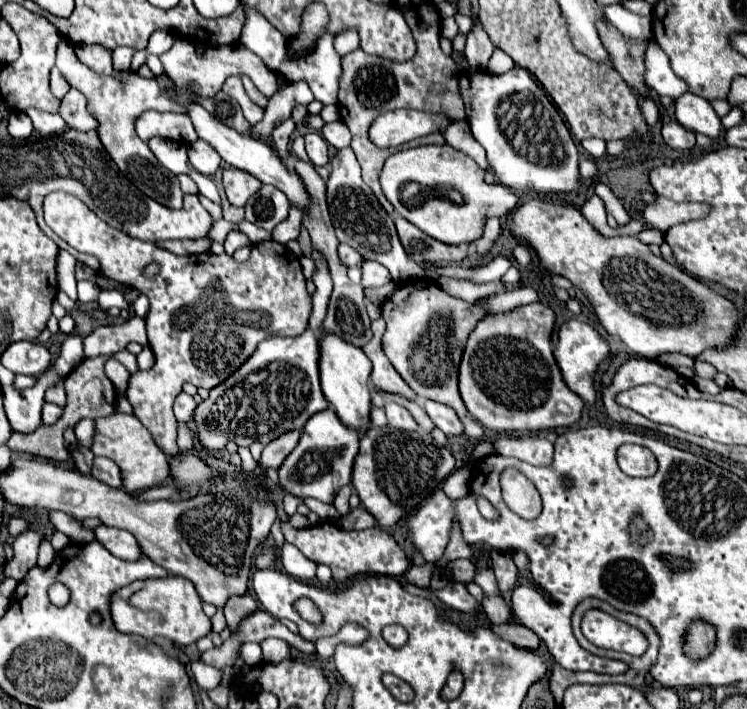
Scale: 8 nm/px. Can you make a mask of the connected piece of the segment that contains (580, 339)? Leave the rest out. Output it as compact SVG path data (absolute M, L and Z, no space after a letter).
M571 319L571 321L565 321L559 327L559 339L557 339L557 345L555 345L553 353L555 353L557 365L563 373L563 379L569 385L569 389L575 391L583 401L593 403L595 401L593 373L595 373L597 365L603 361L603 357L607 357L607 353L609 353L607 341L591 325L587 325L583 321L577 321L577 319Z

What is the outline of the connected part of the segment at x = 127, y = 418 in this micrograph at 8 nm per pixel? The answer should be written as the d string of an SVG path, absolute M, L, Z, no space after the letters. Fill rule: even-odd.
M115 413L111 417L97 419L95 425L97 431L95 431L95 441L91 451L95 457L107 457L117 463L123 477L123 489L127 493L139 493L149 487L157 487L171 477L167 455L155 445L151 433L141 425L141 421L135 415Z

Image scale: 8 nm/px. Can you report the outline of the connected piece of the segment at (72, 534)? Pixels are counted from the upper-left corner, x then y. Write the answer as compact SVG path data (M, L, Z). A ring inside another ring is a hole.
M49 511L49 521L53 523L53 527L61 533L65 533L69 539L75 541L93 541L93 531L91 529L83 529L81 523L61 511Z

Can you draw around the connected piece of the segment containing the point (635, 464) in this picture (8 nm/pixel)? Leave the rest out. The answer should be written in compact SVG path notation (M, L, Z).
M624 444L618 449L616 455L621 471L631 477L649 477L658 469L655 456L646 447L637 444Z

